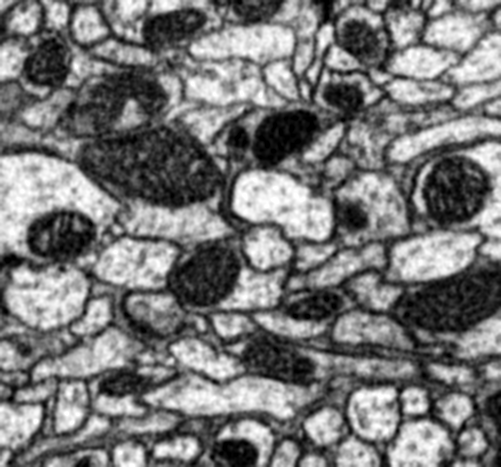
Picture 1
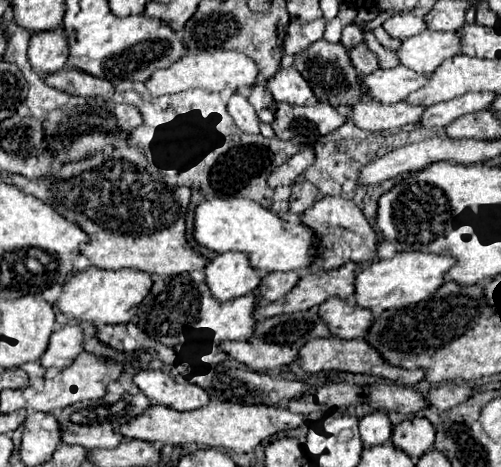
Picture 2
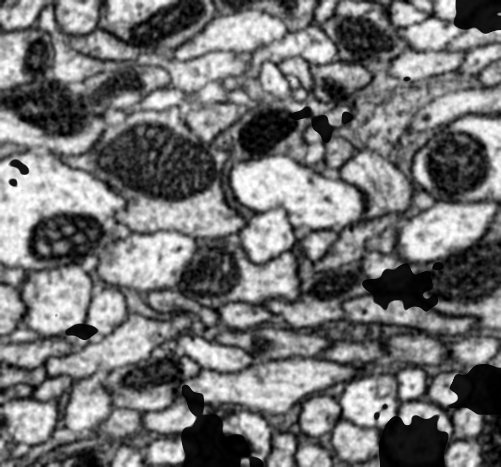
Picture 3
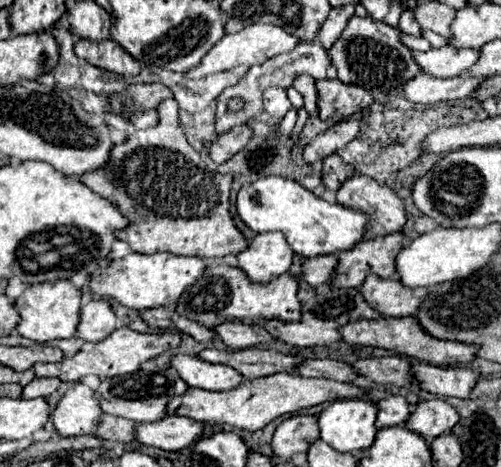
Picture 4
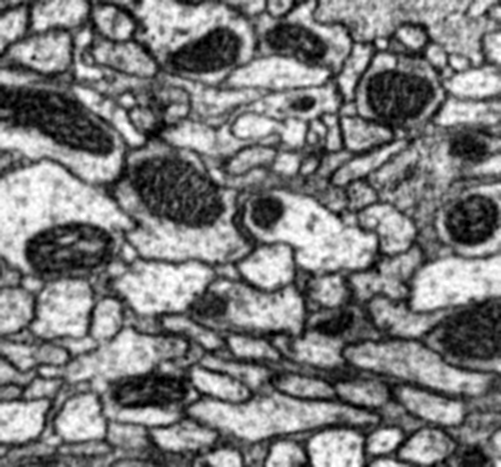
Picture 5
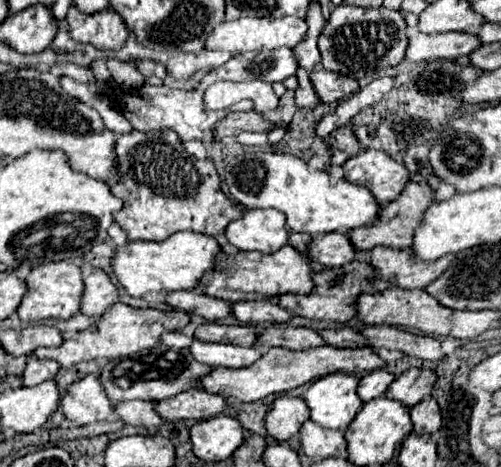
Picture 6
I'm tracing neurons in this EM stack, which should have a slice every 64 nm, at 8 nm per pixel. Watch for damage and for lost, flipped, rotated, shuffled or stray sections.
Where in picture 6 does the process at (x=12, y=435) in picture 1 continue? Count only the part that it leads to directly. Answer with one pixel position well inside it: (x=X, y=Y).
(x=25, y=411)

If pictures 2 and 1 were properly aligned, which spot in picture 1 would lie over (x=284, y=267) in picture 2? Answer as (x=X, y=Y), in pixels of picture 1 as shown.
(x=325, y=238)

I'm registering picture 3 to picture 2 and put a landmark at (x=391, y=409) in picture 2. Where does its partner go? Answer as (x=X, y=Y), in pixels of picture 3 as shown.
(x=430, y=363)

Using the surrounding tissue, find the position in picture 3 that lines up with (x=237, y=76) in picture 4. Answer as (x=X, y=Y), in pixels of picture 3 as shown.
(x=236, y=58)

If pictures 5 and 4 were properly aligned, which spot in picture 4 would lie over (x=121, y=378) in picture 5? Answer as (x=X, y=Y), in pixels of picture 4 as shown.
(x=120, y=372)

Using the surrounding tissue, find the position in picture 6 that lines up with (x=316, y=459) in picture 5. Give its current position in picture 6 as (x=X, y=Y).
(x=321, y=409)

